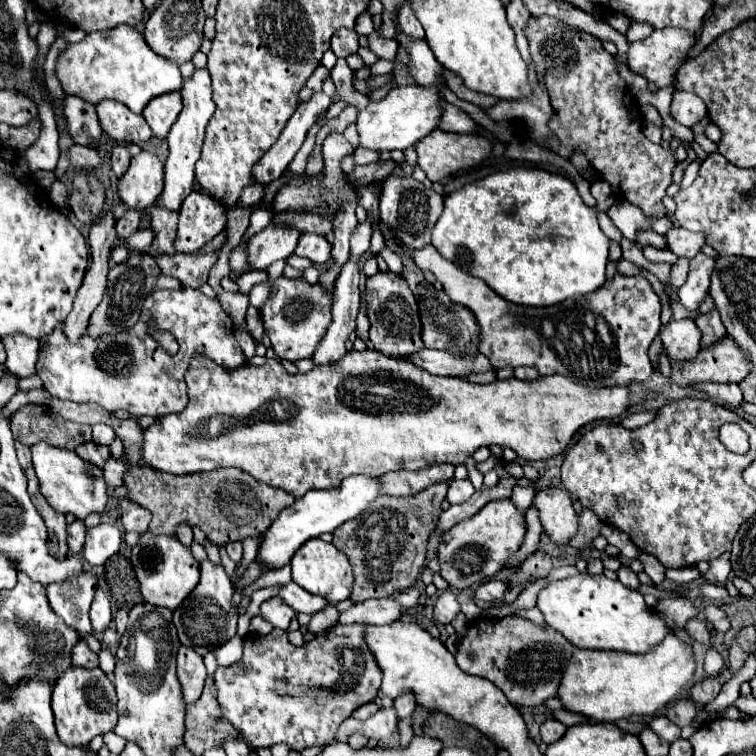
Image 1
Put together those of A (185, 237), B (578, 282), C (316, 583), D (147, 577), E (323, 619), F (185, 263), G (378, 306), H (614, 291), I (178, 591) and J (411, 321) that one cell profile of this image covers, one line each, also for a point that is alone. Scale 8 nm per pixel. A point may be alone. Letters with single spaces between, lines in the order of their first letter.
A
B
C
D I
E
F
G J
H

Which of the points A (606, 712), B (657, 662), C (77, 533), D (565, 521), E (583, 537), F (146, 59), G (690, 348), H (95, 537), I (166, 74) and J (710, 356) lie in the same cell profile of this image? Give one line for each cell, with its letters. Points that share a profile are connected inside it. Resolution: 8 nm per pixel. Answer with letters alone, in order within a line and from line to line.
A B
C
D
E
F I
G
H
J

